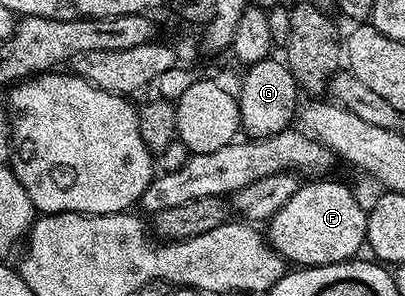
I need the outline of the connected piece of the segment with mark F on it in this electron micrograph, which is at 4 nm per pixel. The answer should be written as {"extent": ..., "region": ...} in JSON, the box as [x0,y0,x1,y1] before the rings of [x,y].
{"extent":[266,180,368,267],"region":[[[325,180],[304,182],[266,224],[267,242],[288,264],[324,267],[330,263],[348,262],[362,252],[359,250],[364,250],[368,212],[349,190]]]}

